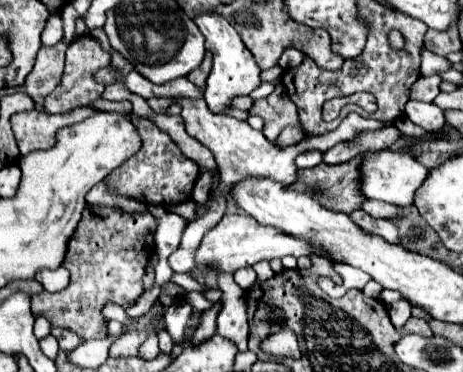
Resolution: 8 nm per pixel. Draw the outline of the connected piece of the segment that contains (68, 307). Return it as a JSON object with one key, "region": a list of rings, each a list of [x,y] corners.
{"region":[[[86,209],[76,233],[70,237],[68,253],[62,267],[70,271],[70,285],[60,293],[40,293],[32,299],[32,315],[46,317],[52,327],[68,329],[82,339],[106,339],[108,337],[108,319],[102,315],[102,309],[108,303],[116,303],[122,309],[132,307],[142,295],[142,277],[146,275],[146,265],[154,253],[154,233],[158,229],[156,217],[150,213],[120,213],[112,209]]]}

